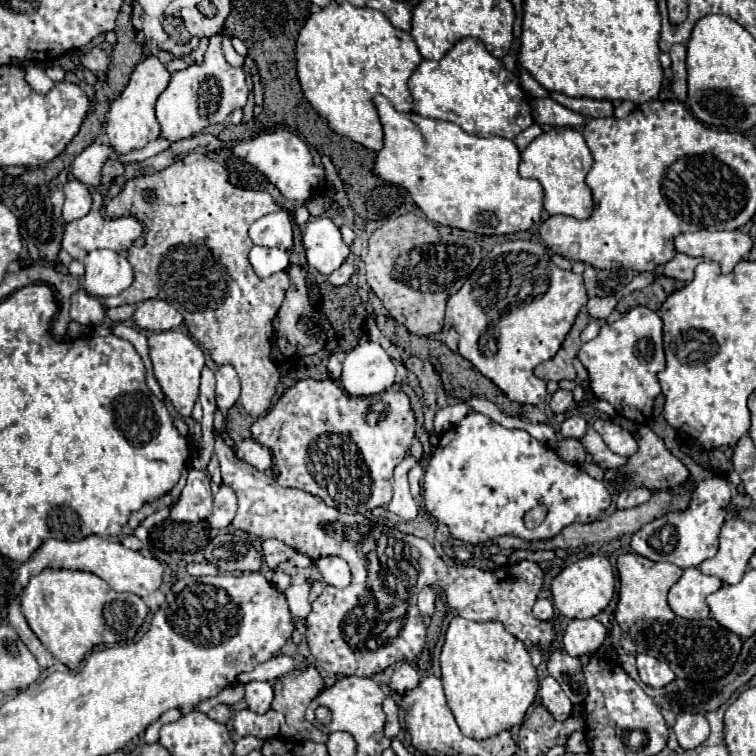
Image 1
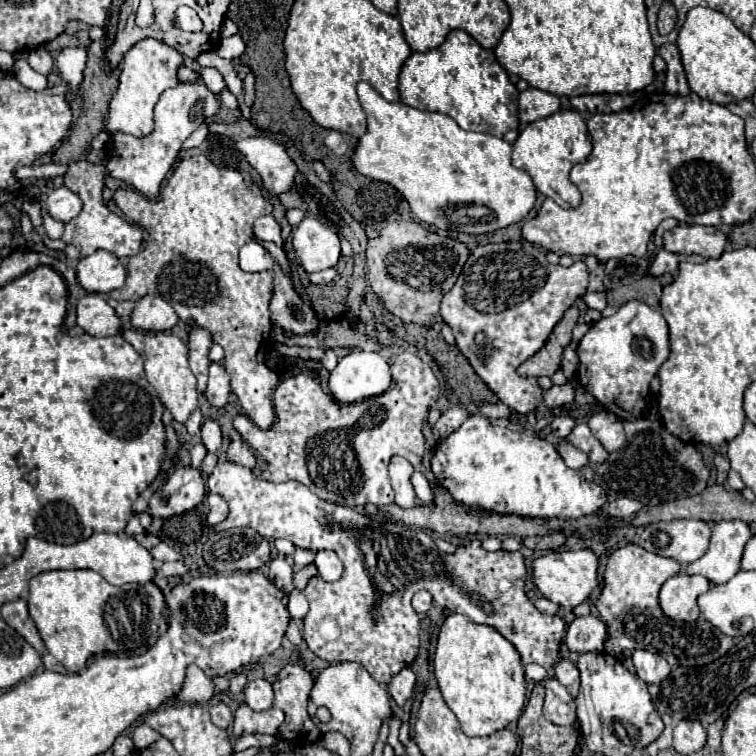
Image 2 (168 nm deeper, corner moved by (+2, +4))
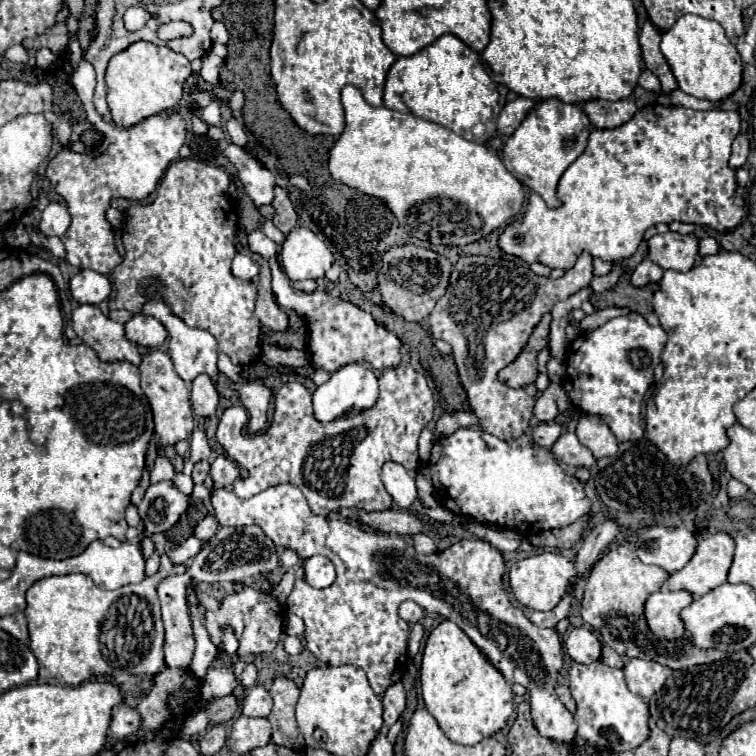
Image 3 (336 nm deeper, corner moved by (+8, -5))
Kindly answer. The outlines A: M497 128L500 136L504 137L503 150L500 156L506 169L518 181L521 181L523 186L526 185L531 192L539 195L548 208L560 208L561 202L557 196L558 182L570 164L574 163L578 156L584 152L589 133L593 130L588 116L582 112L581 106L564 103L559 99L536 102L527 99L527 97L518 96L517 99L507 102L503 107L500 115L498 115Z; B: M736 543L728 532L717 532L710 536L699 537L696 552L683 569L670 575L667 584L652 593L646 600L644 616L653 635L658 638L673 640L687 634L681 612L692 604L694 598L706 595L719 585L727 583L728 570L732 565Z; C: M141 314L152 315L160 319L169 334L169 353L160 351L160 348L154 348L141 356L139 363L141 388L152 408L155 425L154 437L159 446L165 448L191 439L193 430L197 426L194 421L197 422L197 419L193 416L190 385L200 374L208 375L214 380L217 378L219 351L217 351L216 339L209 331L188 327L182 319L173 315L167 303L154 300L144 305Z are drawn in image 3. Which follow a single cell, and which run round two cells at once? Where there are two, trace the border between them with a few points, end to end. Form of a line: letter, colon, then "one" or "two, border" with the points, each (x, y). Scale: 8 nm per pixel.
A: two, border (536, 102), (515, 130), (504, 139)
B: two, border (666, 584), (671, 590), (685, 589), (695, 597)
C: two, border (169, 353), (177, 374), (189, 385)

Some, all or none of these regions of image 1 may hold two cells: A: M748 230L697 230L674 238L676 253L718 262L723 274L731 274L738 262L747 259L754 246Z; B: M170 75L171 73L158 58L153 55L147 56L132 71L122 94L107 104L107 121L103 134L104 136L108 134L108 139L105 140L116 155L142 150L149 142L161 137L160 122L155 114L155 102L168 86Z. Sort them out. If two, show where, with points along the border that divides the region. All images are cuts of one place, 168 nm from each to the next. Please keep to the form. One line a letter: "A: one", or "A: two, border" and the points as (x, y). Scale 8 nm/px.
A: one
B: one

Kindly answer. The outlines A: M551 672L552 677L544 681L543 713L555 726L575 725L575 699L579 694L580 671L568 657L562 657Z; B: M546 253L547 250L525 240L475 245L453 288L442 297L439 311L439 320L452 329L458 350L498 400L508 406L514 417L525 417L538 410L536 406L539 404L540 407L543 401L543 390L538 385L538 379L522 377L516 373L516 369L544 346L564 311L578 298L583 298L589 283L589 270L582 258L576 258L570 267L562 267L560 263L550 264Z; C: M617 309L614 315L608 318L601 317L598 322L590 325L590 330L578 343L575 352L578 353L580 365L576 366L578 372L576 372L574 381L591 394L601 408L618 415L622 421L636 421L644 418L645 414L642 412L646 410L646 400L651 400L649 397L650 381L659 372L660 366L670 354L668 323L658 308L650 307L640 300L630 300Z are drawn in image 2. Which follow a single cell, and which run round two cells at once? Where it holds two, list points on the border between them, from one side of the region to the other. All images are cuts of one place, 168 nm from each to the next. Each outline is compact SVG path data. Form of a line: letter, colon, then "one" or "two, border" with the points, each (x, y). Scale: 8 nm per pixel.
A: two, border (552, 676), (567, 689), (567, 692), (574, 699)
B: one
C: one

